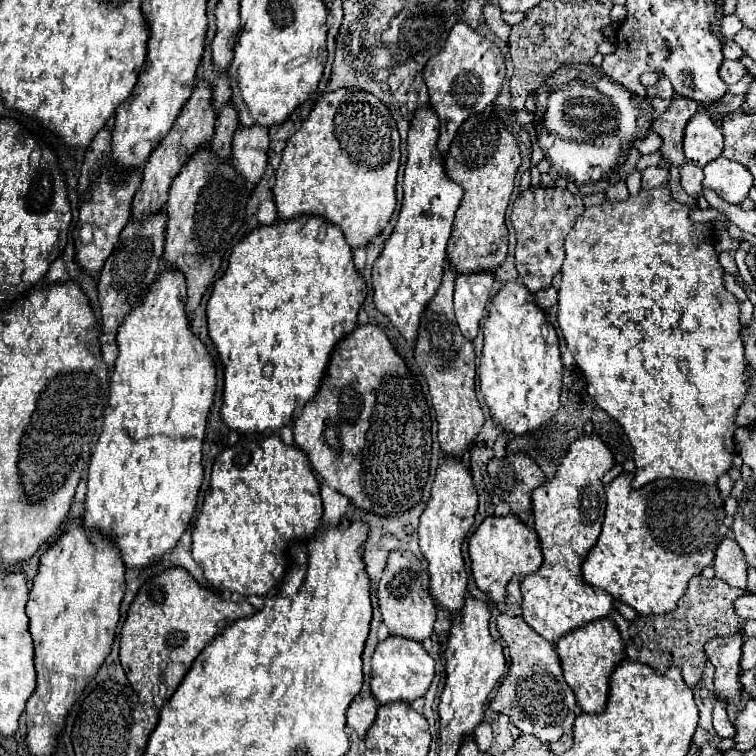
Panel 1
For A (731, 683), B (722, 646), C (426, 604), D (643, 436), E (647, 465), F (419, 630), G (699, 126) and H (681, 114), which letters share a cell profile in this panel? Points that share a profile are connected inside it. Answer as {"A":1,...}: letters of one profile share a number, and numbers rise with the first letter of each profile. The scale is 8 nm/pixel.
{"A":1,"B":1,"C":2,"D":3,"E":3,"F":2,"G":4,"H":5}

